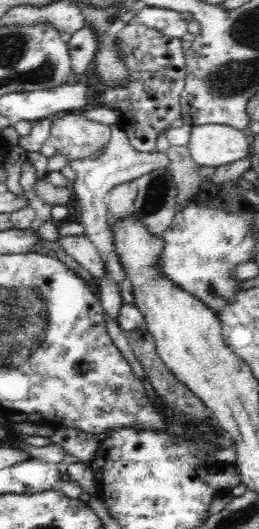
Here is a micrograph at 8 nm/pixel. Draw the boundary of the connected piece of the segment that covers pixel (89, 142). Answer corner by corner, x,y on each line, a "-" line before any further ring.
66,112
57,116
50,126
50,136
41,146
39,152
42,156
51,157
60,152
67,161
75,158
85,158
99,151
101,146
107,146
110,134
110,125
99,124
85,119
81,112

